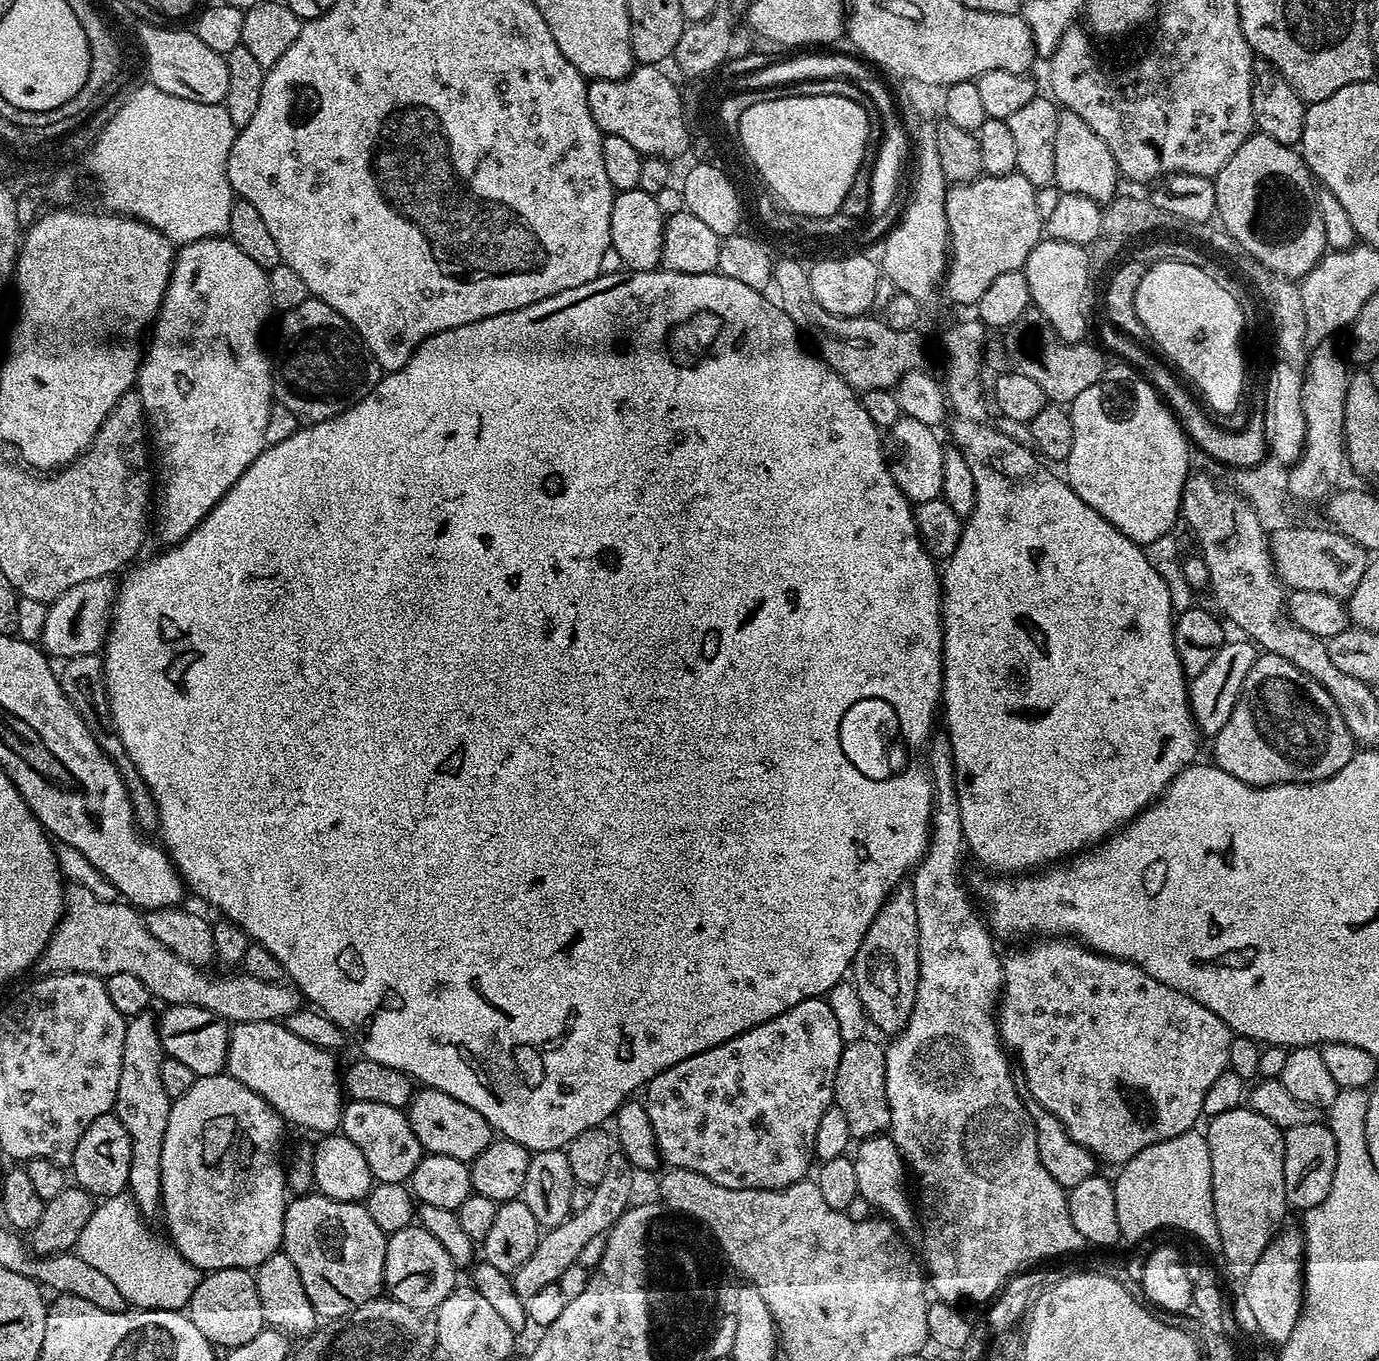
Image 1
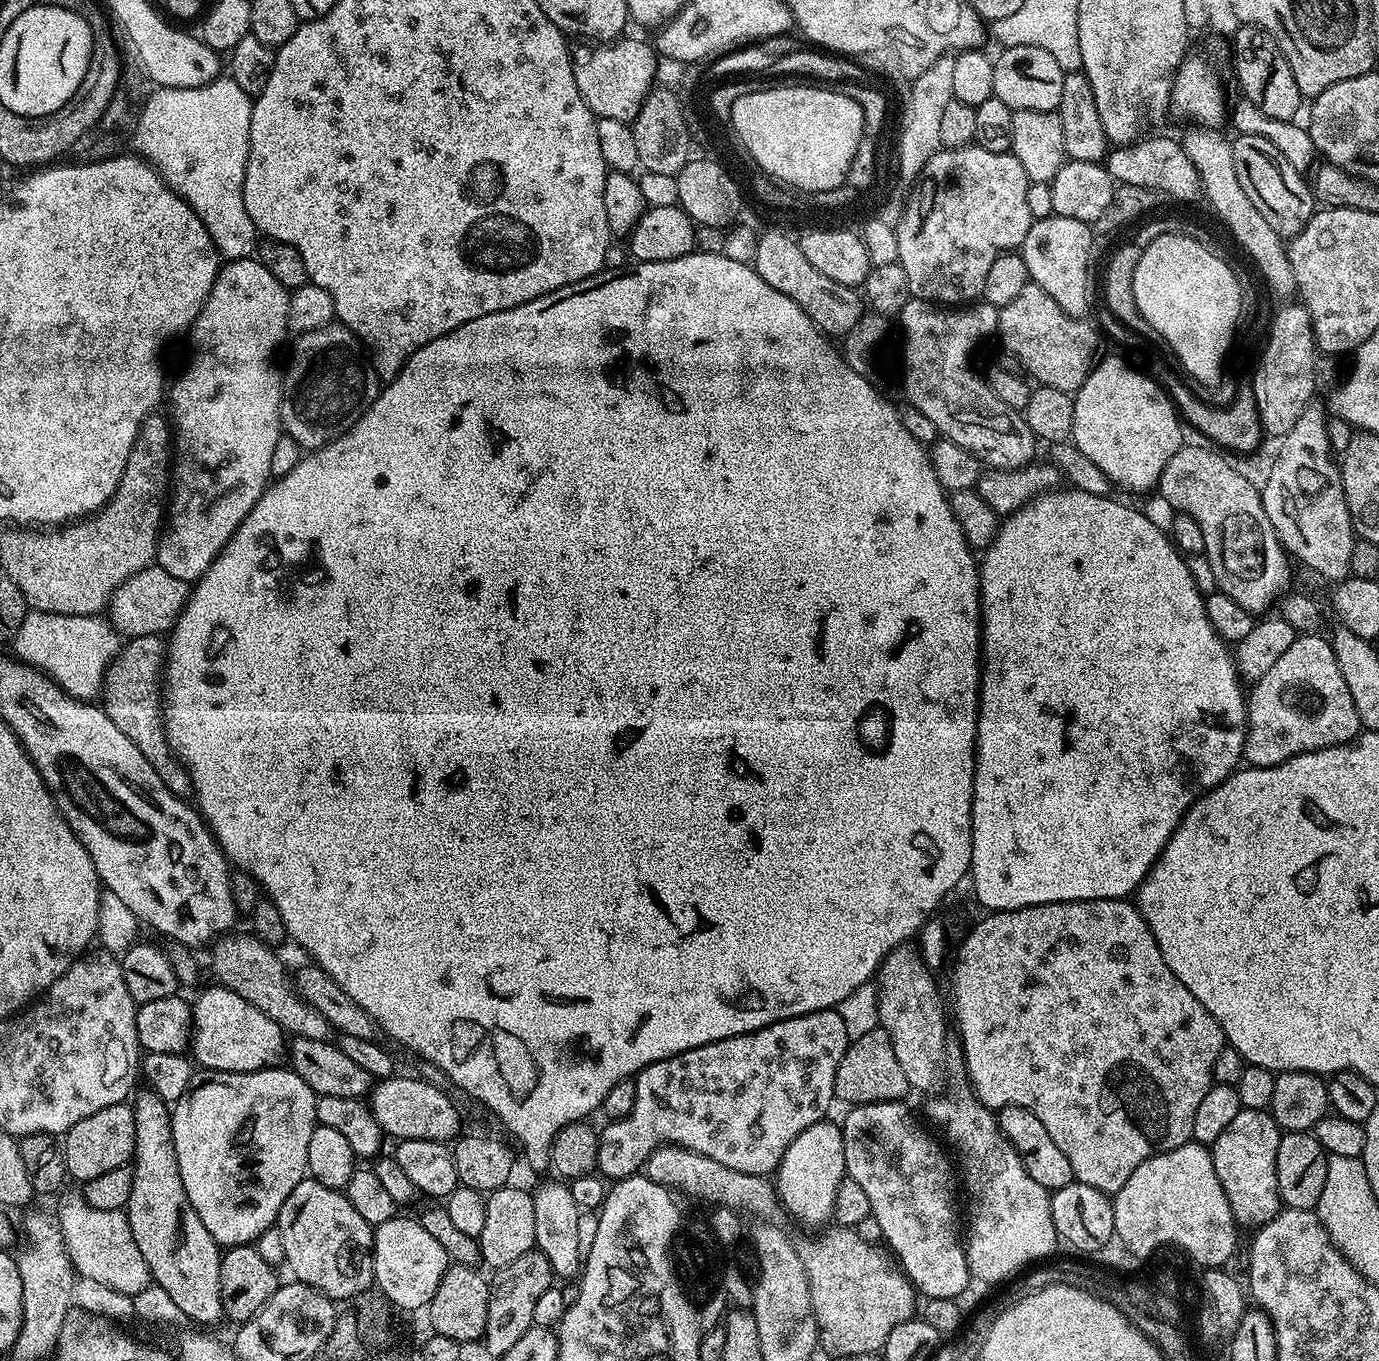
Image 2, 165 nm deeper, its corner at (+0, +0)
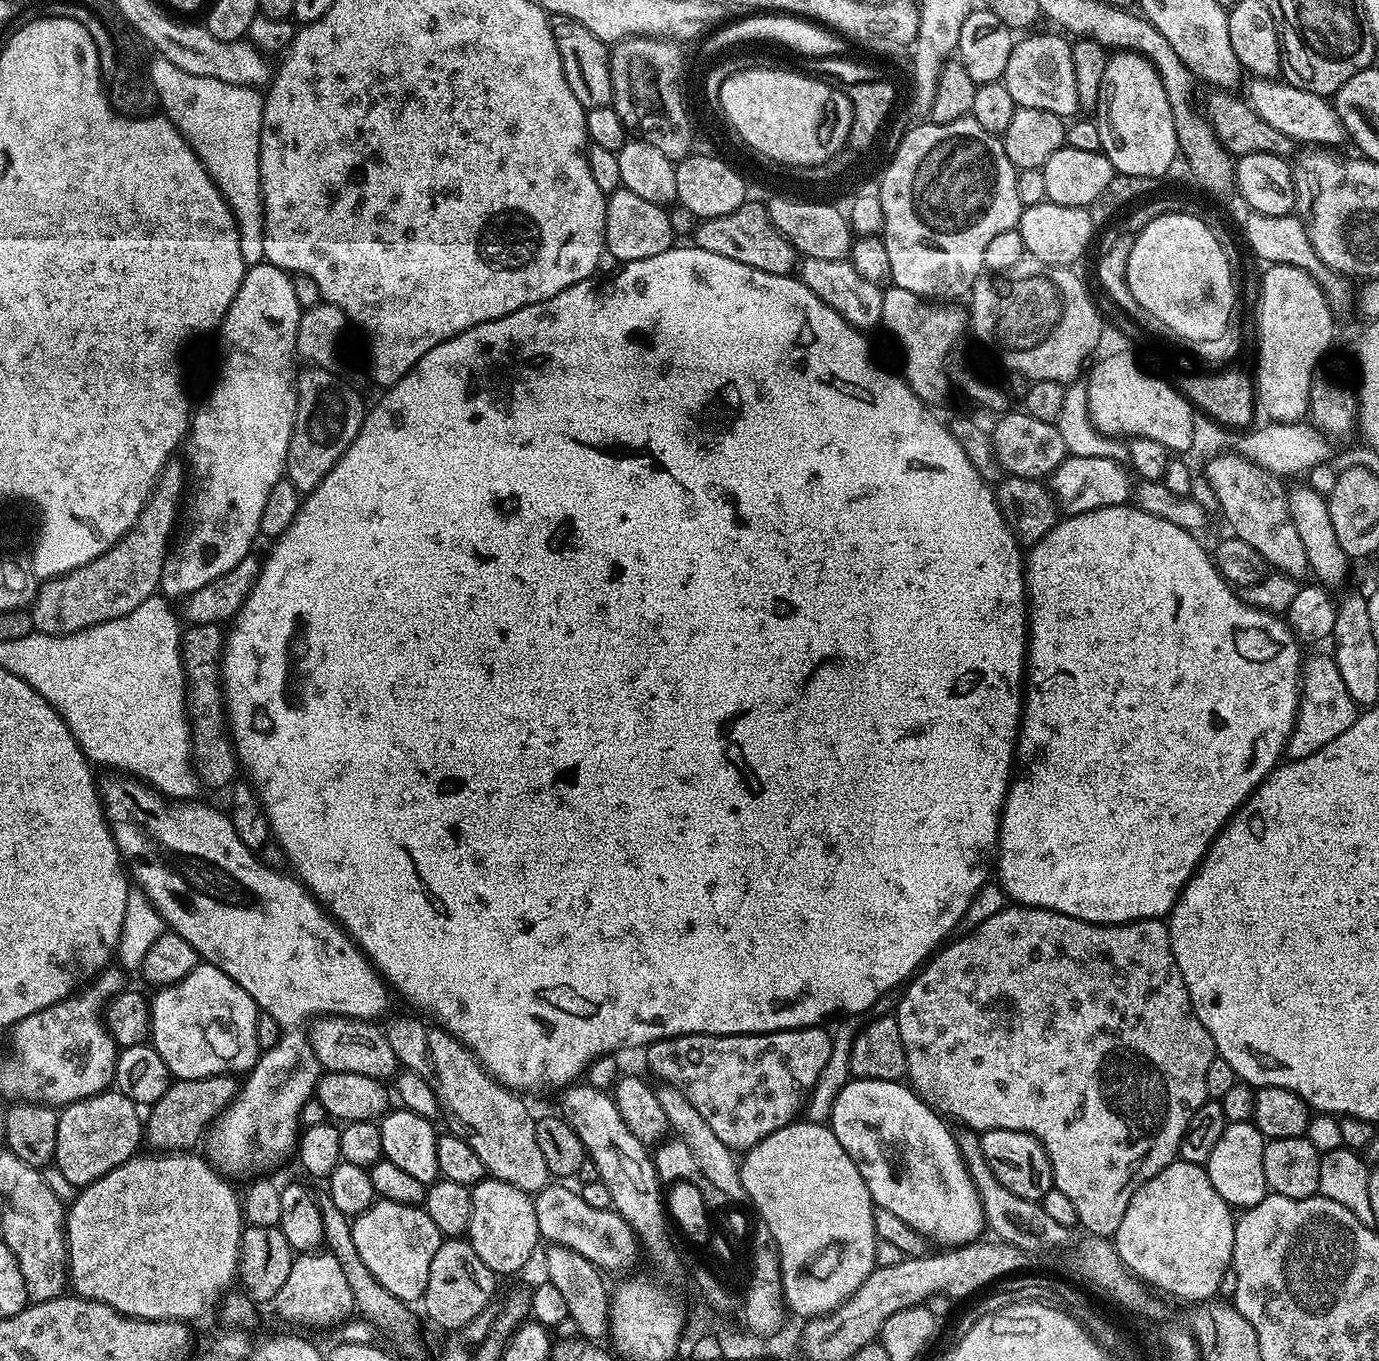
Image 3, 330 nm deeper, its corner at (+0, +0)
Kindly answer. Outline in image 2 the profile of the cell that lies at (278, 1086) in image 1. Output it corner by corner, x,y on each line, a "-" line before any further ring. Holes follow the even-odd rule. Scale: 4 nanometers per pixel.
223,986
215,987
206,989
191,1005
191,1059
201,1069
213,1072
257,1072
263,1068
277,1067
286,1052
286,1033
284,1029
277,1026
269,1016
262,1014
262,1010
258,1010
258,1006
250,1006
250,1002
246,1002
246,998
234,994
234,990

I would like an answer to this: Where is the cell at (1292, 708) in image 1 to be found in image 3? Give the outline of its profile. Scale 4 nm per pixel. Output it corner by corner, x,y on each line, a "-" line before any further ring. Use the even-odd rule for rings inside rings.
1312,656
1303,661
1302,675
1298,680
1298,703
1296,706
1296,720
1293,722
1292,732
1288,735
1286,743
1286,756
1288,760
1301,760
1326,746
1326,742
1334,742
1338,734
1346,734
1356,720
1358,706
1350,698
1350,690
1338,670
1335,659
1328,656

